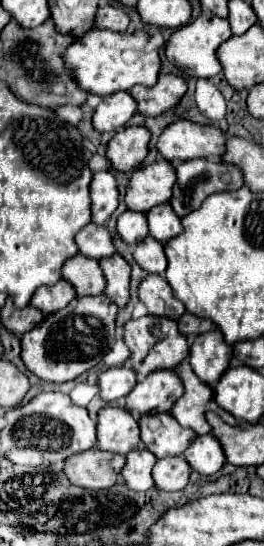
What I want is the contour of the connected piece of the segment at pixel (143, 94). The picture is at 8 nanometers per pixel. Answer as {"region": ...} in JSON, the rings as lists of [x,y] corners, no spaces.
{"region":[[[160,75],[154,87],[136,85],[130,89],[130,95],[138,103],[138,113],[144,117],[158,117],[174,107],[180,97],[186,93],[186,81],[178,75]]]}

